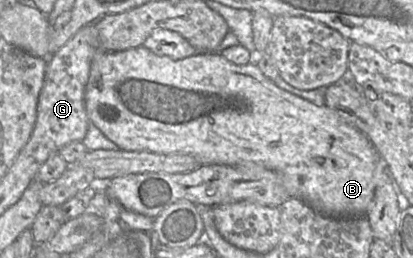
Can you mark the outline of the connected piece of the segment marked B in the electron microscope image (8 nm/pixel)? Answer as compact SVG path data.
M145 46L122 51L97 52L92 59L90 75L85 88L85 106L89 124L98 128L121 150L149 151L159 154L189 154L201 165L261 165L281 175L290 198L301 199L318 212L331 217L366 214L374 198L375 170L381 161L384 162L370 139L358 128L349 124L338 112L327 106L315 105L279 88L262 73L257 63L236 65L223 57L221 53L197 54L179 60L168 56L159 56Z

